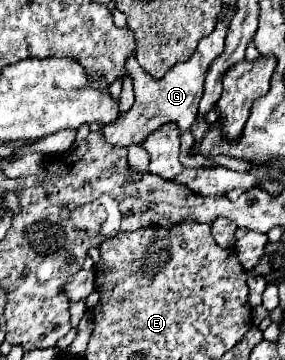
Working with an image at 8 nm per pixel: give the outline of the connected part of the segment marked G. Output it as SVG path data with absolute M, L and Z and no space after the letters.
M225 27L203 37L199 41L195 53L185 63L177 63L171 71L167 71L167 75L163 79L153 79L149 73L145 73L141 69L137 59L133 55L129 55L127 63L125 63L125 71L133 79L135 103L117 123L105 125L101 129L101 135L107 139L107 143L115 143L121 147L143 143L153 131L157 131L161 125L165 125L169 121L175 121L181 131L187 131L191 127L191 123L195 121L197 103L201 99L199 95L203 93L203 81L209 71L209 65L223 53L223 47L225 47Z

